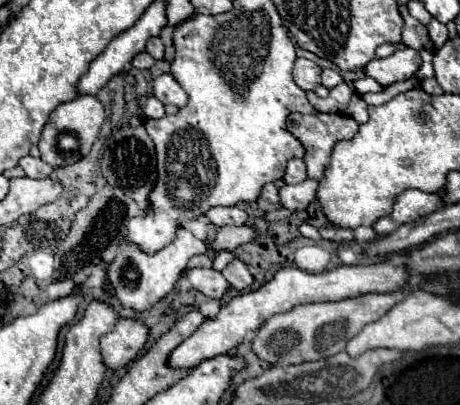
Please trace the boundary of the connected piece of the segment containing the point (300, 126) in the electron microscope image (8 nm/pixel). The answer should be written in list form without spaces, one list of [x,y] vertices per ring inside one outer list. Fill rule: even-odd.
[[[291,113],[287,119],[287,129],[291,135],[295,135],[301,145],[305,147],[305,165],[307,165],[307,175],[311,179],[321,179],[323,171],[329,165],[329,155],[331,149],[337,141],[343,139],[353,139],[353,135],[359,131],[359,123],[355,123],[353,117],[349,115],[339,115],[339,113],[313,113],[313,115],[301,115],[301,113]]]

